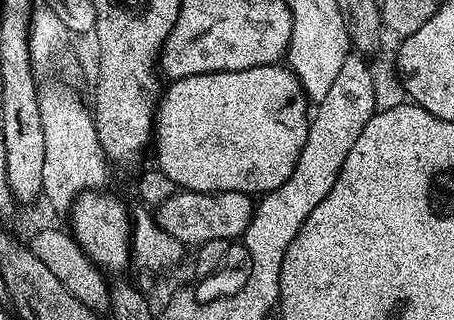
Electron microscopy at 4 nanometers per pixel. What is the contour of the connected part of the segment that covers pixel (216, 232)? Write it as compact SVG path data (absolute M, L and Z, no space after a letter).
M175 191L169 197L157 202L156 220L158 225L172 235L183 247L197 247L212 243L212 239L224 239L233 242L234 237L241 238L254 218L255 198L240 191L223 193L187 193Z

